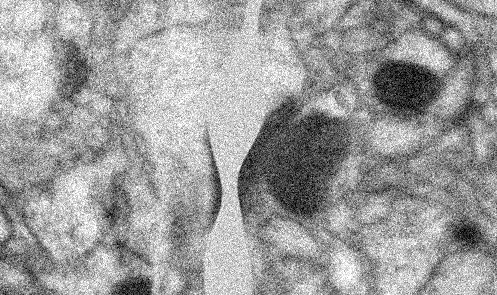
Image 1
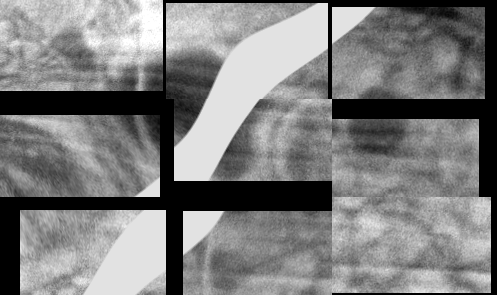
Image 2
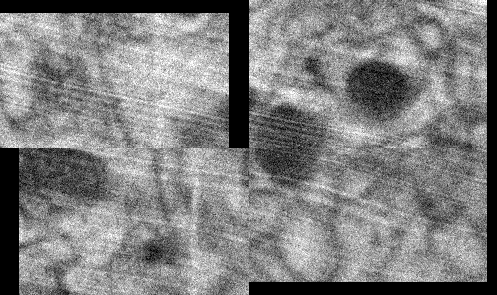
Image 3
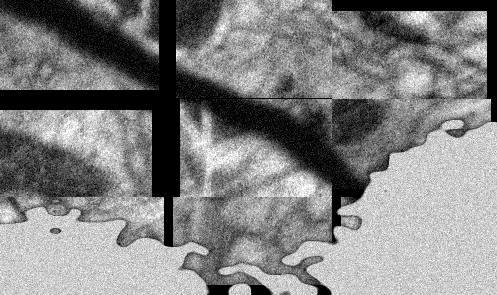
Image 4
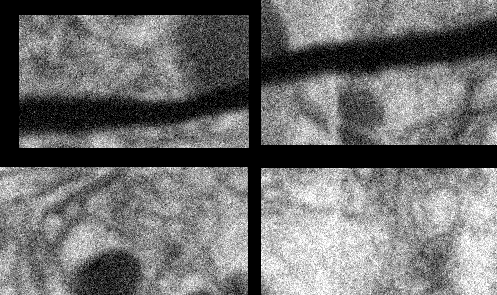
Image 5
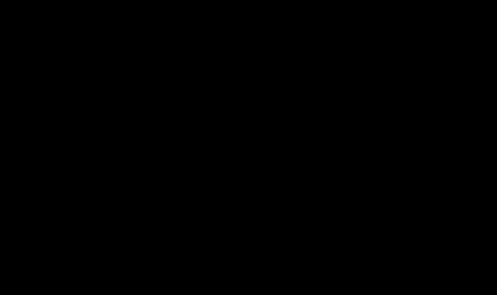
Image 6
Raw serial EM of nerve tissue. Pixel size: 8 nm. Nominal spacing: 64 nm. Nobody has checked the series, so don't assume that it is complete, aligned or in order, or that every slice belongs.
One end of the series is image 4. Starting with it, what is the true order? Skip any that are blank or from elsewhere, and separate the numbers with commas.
4, 2, 3, 5, 1

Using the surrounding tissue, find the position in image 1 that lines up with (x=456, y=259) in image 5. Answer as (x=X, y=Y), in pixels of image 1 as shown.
(x=49, y=68)

